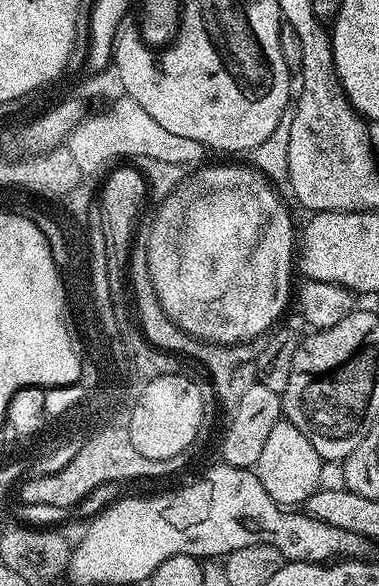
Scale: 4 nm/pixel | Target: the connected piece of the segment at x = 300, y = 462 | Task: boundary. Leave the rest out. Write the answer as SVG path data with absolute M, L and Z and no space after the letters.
M280 419L269 431L269 440L265 443L265 448L261 451L261 459L257 466L257 472L265 491L281 507L299 507L307 502L320 488L319 476L323 473L325 462L320 457L319 452L309 443L297 427L286 419Z

